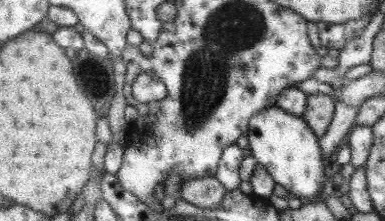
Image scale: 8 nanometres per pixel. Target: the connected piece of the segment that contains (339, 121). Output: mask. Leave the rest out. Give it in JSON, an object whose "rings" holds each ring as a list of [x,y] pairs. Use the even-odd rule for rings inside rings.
{"rings":[[[336,101],[335,116],[331,118],[327,132],[318,138],[320,151],[324,158],[333,158],[334,152],[340,144],[346,141],[349,130],[355,125],[355,116],[358,108]]]}

